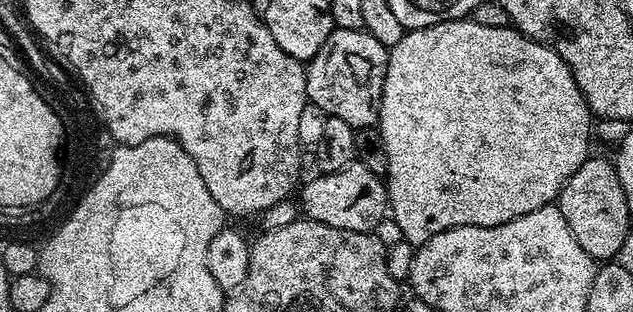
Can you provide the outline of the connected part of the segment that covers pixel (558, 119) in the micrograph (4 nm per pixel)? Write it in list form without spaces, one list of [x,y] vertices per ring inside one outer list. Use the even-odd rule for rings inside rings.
[[[468,17],[450,19],[416,31],[408,30],[401,37],[401,41],[397,41],[397,45],[390,48],[387,57],[387,72],[377,124],[377,130],[383,139],[383,152],[387,158],[385,182],[390,218],[395,219],[397,225],[401,225],[404,240],[418,245],[433,237],[436,231],[465,225],[478,227],[505,225],[505,221],[513,221],[525,213],[533,213],[533,209],[554,204],[569,177],[573,177],[573,173],[577,173],[577,169],[581,169],[581,165],[589,157],[590,151],[587,150],[591,147],[591,122],[593,122],[591,110],[569,65],[565,65],[565,61],[561,61],[561,57],[557,57],[553,49],[533,41],[514,27],[488,29],[485,25],[477,25]]]

